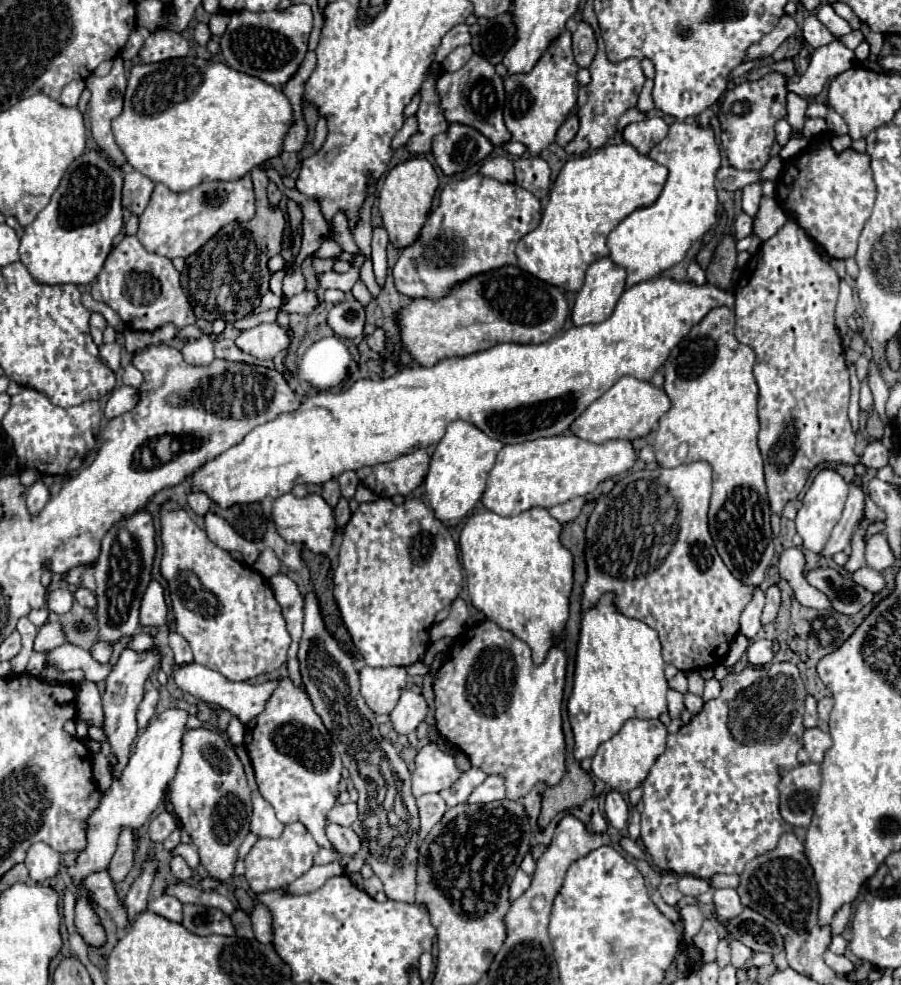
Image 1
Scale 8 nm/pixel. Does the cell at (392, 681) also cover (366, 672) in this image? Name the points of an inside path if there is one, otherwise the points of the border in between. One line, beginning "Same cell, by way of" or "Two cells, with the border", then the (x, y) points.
Same cell, by way of (379, 679)

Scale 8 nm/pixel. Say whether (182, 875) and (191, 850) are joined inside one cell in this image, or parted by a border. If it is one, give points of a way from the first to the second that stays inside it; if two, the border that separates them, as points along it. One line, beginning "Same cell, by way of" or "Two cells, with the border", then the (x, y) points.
Two cells, with the border (170, 858), (176, 856), (182, 857), (187, 862), (187, 865), (189, 865), (191, 869), (195, 870)

